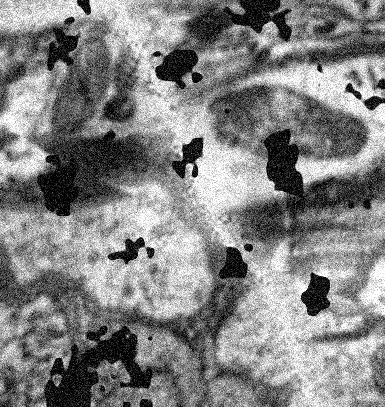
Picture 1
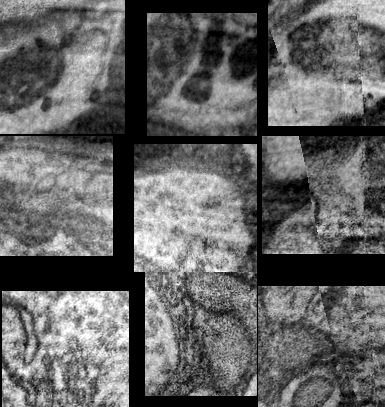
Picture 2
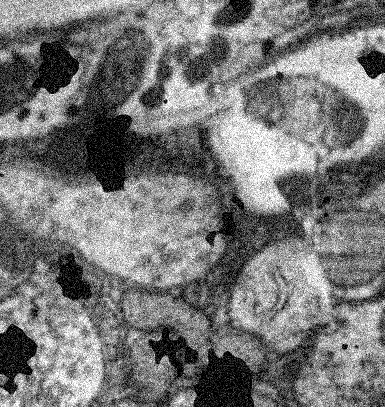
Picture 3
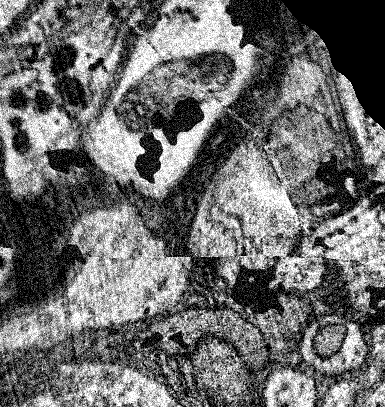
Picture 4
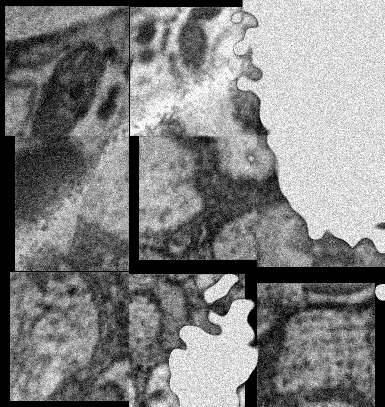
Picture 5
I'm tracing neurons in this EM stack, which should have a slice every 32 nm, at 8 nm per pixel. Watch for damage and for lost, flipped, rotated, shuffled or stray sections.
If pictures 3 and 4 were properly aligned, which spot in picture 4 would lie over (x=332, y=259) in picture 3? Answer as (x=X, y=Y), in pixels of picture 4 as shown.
(x=298, y=175)

